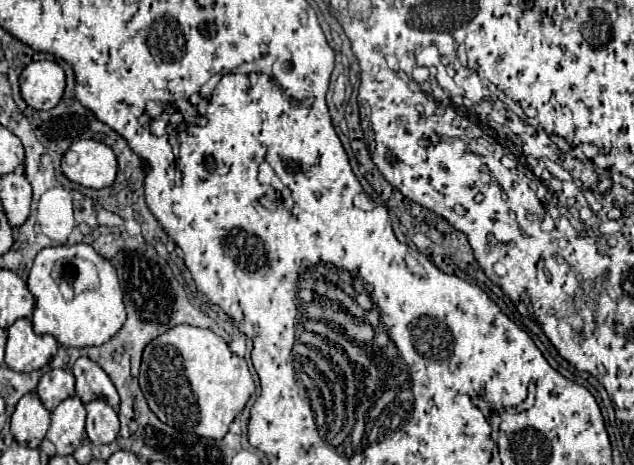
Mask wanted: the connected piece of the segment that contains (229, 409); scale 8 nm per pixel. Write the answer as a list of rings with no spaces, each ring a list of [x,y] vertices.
[[[176,325],[146,345],[138,383],[150,409],[162,423],[168,423],[178,431],[196,433],[208,439],[222,439],[228,433],[228,425],[244,409],[246,401],[256,391],[256,383],[248,371],[246,361],[232,353],[226,341],[214,331],[192,325]]]

